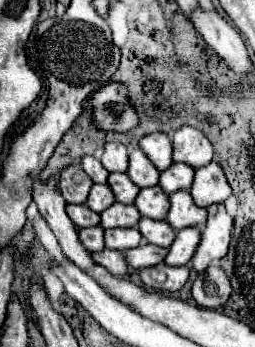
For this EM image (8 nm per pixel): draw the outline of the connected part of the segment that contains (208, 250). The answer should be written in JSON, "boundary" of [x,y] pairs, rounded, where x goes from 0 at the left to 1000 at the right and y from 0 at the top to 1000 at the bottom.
{"boundary":[[[824,591],[816,597],[816,637],[792,660],[792,689],[784,689],[784,706],[753,741],[753,775],[769,787],[800,787],[800,775],[847,752],[847,746],[871,746],[886,729],[894,729],[894,706],[902,706],[902,666],[910,666],[910,625],[886,614],[878,591]]]}

